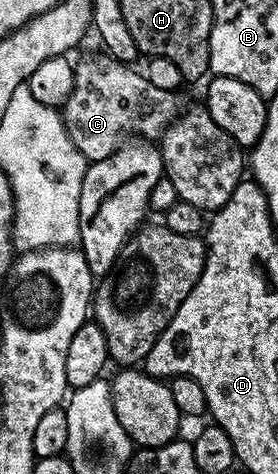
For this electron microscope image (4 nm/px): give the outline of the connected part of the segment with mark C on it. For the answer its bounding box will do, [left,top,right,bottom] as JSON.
[61,55,181,162]

